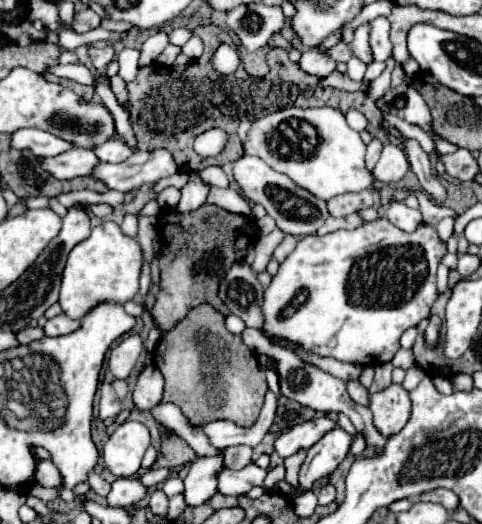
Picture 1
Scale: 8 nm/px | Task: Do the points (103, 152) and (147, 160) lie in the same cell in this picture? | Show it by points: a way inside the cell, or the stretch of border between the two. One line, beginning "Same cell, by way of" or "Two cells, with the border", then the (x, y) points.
Two cells, with the border (100, 162), (112, 164), (123, 163), (123, 161), (126, 161), (126, 158), (129, 158), (132, 155), (133, 151)

